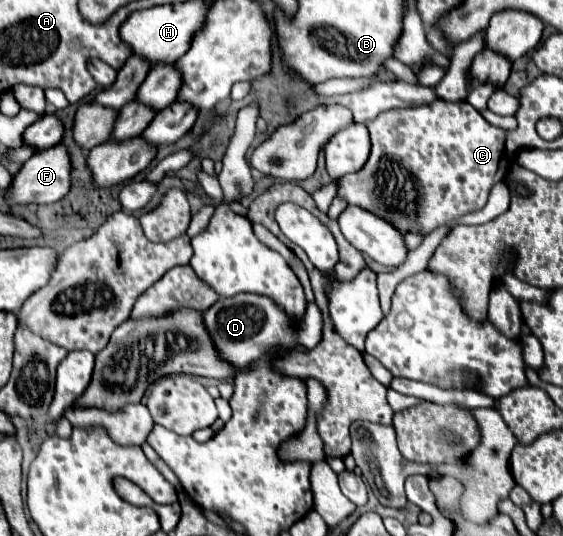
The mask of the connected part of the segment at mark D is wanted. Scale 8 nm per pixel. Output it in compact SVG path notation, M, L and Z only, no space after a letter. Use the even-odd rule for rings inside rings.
M241 293L229 299L219 299L203 313L203 323L209 337L215 343L217 355L231 367L245 367L247 363L259 359L265 353L277 351L281 347L301 343L313 349L323 335L323 315L315 303L307 305L307 313L299 325L293 327L289 317L267 297Z

